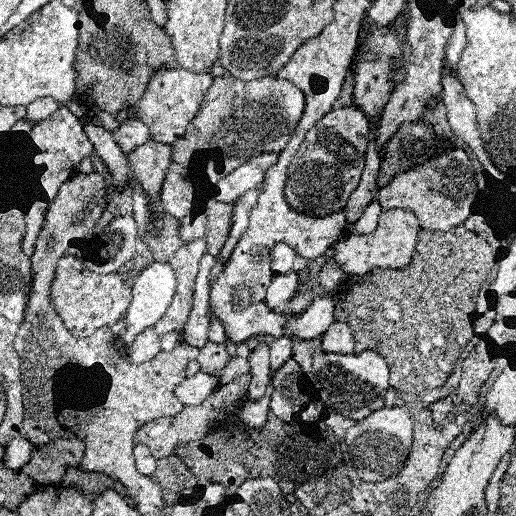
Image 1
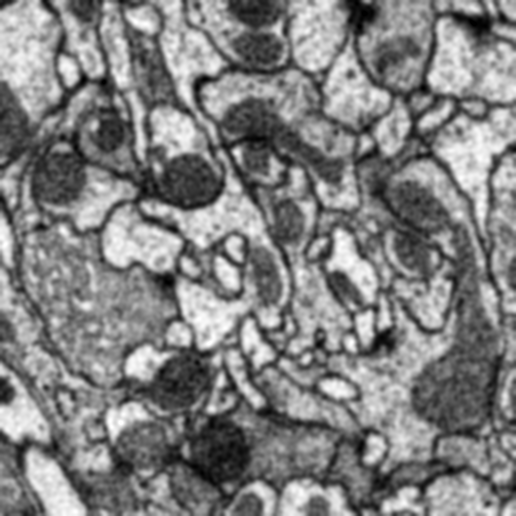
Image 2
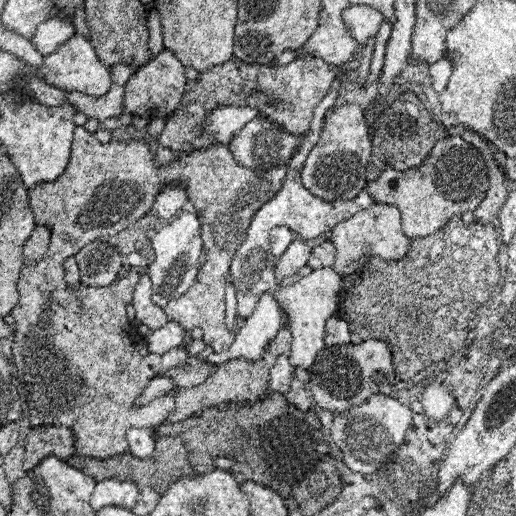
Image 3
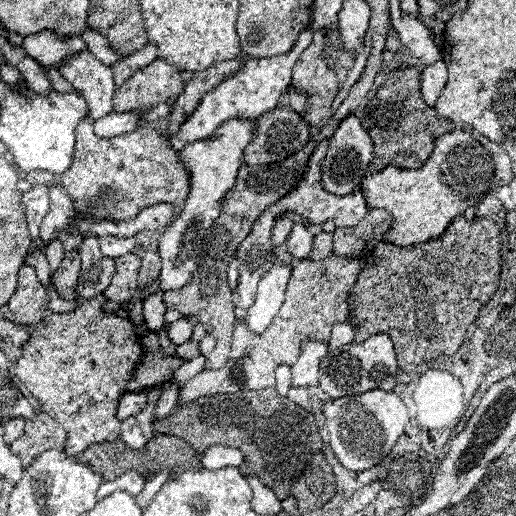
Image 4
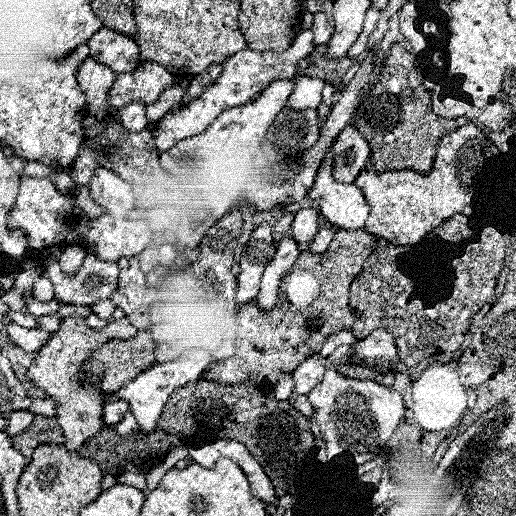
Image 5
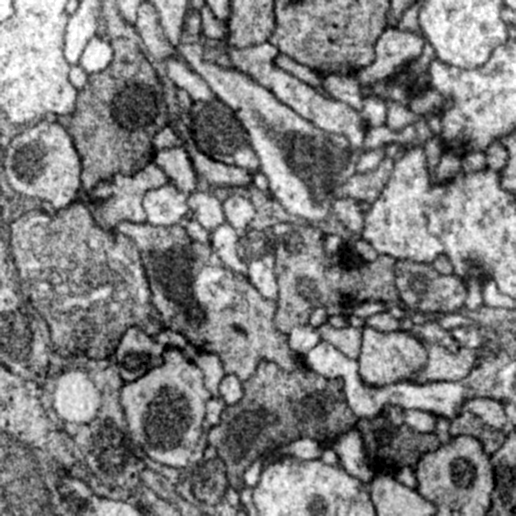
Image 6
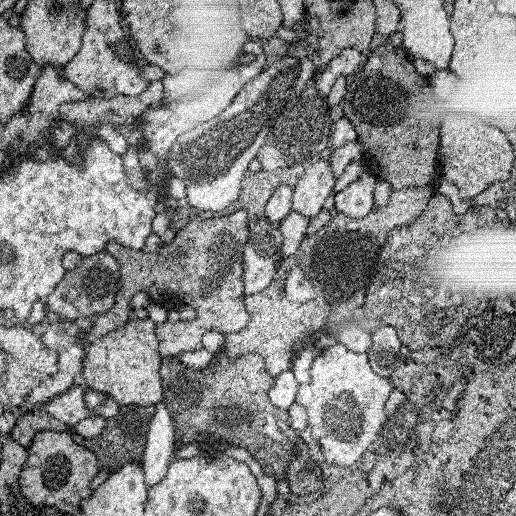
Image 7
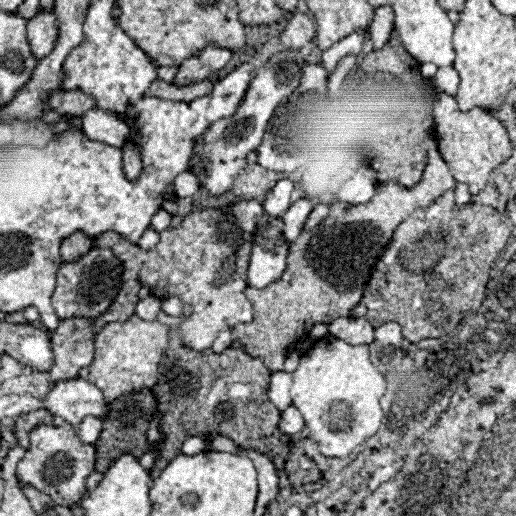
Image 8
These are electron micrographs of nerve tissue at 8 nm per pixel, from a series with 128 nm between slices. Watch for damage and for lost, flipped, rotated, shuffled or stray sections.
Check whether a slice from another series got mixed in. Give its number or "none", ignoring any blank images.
none

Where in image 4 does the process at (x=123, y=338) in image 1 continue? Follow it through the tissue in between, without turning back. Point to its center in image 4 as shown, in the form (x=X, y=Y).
(x=213, y=163)

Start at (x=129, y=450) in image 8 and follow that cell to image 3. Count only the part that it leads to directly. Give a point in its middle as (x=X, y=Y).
(x=170, y=463)

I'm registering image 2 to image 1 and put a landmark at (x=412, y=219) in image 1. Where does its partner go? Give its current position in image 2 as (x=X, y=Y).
(x=103, y=219)

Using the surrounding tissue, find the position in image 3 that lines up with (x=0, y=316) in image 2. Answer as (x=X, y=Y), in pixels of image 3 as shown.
(x=515, y=316)

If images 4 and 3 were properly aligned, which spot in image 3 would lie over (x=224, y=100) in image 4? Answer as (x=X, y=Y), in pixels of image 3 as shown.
(x=224, y=100)

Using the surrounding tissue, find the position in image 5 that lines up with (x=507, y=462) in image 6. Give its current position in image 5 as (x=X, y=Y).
(x=8, y=462)

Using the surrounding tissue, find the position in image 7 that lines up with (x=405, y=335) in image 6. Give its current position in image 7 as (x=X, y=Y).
(x=110, y=335)

